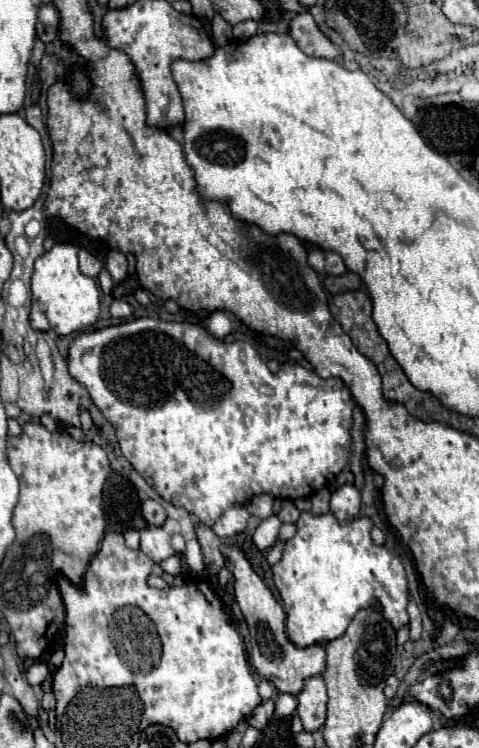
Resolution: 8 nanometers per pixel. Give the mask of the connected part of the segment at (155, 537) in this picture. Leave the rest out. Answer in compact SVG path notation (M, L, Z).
M156 526L140 530L140 550L154 562L162 562L174 554L174 548L170 544L170 534L164 532L164 528Z

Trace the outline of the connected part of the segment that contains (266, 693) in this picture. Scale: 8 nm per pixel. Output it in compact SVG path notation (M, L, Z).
M260 680L258 692L260 692L262 702L268 702L268 700L272 700L272 698L276 696L276 686L274 686L270 680Z

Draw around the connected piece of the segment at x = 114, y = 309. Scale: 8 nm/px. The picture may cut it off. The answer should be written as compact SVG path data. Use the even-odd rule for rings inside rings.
M114 300L110 306L110 313L115 318L127 318L133 312L133 308L124 300Z

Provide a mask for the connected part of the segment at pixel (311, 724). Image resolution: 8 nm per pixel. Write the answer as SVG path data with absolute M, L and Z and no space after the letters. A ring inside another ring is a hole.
M322 678L308 680L306 688L298 694L298 716L302 718L304 732L316 732L326 722L326 706L328 706L328 694L326 684Z

